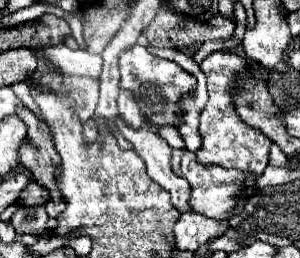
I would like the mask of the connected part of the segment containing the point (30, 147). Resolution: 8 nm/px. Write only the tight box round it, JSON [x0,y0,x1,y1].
[17,106,61,200]

